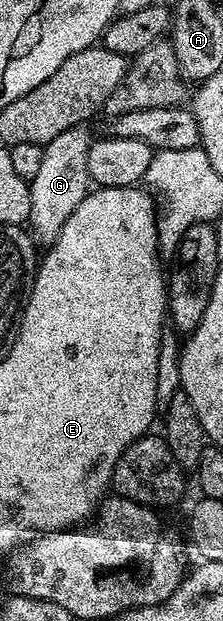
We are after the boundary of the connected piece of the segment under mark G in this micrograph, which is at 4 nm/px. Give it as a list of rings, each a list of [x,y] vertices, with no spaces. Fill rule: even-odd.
[[[84,125],[72,126],[59,132],[59,136],[55,136],[55,140],[45,143],[39,172],[29,183],[31,212],[27,226],[31,231],[34,243],[40,244],[42,247],[52,246],[59,236],[67,216],[71,216],[71,212],[75,212],[75,208],[79,208],[79,204],[83,204],[83,200],[91,189],[87,172],[87,152],[91,135],[85,129]]]

